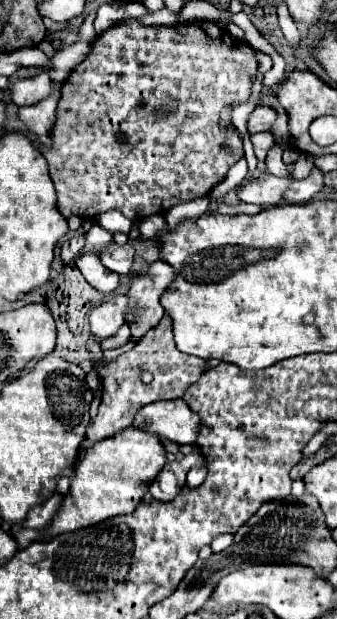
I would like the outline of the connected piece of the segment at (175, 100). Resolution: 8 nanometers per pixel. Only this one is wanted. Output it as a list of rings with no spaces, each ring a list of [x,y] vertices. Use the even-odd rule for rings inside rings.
[[[122,20],[118,24],[114,24],[112,28],[104,30],[102,36],[96,36],[92,42],[92,50],[88,52],[88,56],[84,58],[84,62],[80,62],[72,74],[68,76],[68,80],[62,84],[62,98],[58,102],[58,120],[52,128],[52,146],[44,148],[42,154],[50,164],[50,176],[52,182],[56,186],[56,196],[58,196],[58,210],[68,218],[70,214],[76,216],[84,216],[84,218],[96,218],[102,212],[108,210],[120,210],[128,220],[132,222],[142,222],[142,218],[150,216],[150,214],[164,214],[168,212],[172,206],[180,204],[180,202],[190,202],[198,196],[206,196],[218,182],[224,180],[226,172],[244,156],[244,144],[242,144],[242,136],[234,126],[220,126],[220,112],[224,108],[234,108],[242,102],[246,102],[252,94],[252,74],[258,72],[258,50],[254,50],[248,44],[240,44],[238,40],[234,40],[232,36],[226,34],[224,28],[220,28],[214,22],[206,22],[206,20],[194,20],[188,24],[178,24],[178,26],[144,26],[138,20]],[[124,132],[128,134],[128,144],[118,144],[114,140],[114,134]],[[220,144],[230,144],[232,154],[228,158],[224,158],[224,154],[220,152]]]

